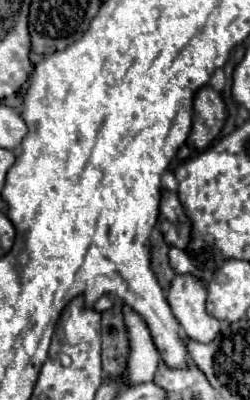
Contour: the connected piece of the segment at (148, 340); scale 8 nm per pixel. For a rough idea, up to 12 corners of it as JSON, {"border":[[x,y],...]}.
{"border":[[125,306],[131,384],[151,382],[159,352],[143,318]]}

